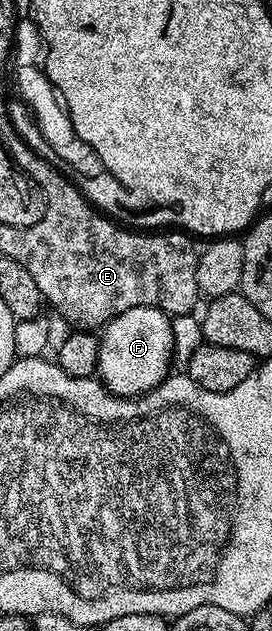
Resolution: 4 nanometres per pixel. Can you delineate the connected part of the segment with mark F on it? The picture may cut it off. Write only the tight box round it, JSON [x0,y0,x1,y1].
[96,307,174,395]

